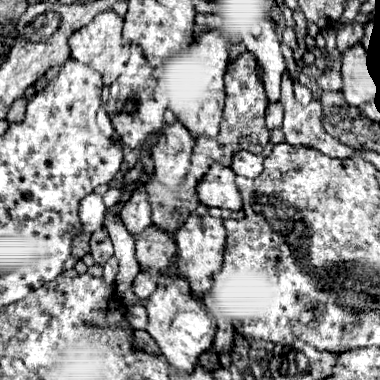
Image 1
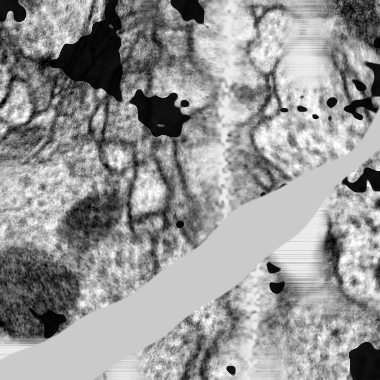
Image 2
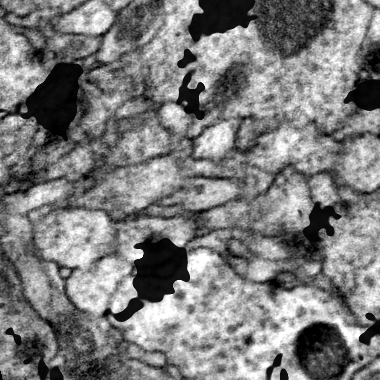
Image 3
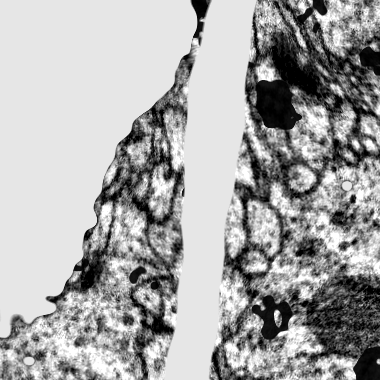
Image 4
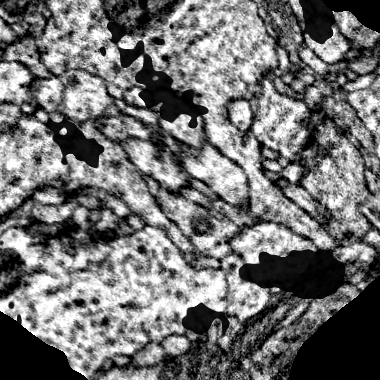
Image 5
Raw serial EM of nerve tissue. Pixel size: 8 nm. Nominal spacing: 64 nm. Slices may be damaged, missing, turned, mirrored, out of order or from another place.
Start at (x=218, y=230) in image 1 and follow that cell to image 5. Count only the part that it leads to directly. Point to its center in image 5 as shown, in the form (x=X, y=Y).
(x=79, y=95)

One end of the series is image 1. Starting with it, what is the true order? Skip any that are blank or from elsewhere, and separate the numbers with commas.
1, 2, 3, 4, 5

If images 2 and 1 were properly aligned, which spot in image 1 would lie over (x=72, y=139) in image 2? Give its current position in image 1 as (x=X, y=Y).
(x=301, y=134)

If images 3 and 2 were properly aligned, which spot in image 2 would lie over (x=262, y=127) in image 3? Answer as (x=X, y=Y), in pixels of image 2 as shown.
(x=149, y=249)

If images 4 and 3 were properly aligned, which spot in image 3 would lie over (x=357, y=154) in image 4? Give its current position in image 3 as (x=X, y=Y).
(x=138, y=68)

